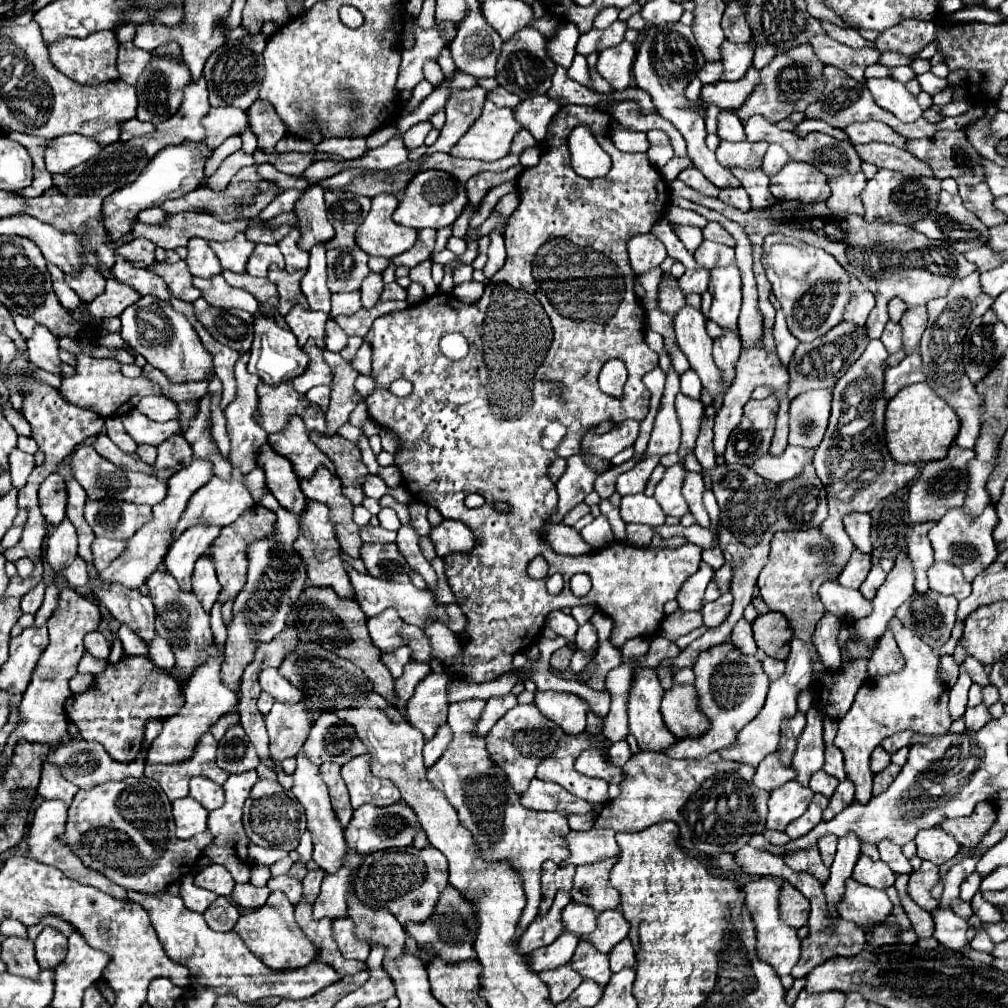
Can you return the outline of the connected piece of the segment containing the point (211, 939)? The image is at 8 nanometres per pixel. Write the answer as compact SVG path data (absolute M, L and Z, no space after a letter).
M129 892L127 898L133 902L139 902L145 908L167 956L187 966L191 976L201 986L215 990L217 996L233 994L235 998L239 998L239 1002L257 1002L267 996L279 996L285 1000L303 1000L303 998L309 998L311 994L317 994L325 986L331 986L337 980L341 980L341 976L335 970L331 970L331 966L321 962L311 962L299 970L289 970L289 972L287 970L277 972L277 970L265 968L263 962L259 962L259 958L255 958L247 950L243 940L235 936L233 930L229 932L211 930L203 914L187 910L179 896L173 896L167 892L159 892L159 894Z

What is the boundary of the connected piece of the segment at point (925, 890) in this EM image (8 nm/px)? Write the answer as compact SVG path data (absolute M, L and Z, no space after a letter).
M923 862L919 870L915 870L909 878L909 886L907 886L907 892L909 896L927 912L935 910L941 900L935 900L931 896L931 888L939 882L939 866L935 866L933 862Z

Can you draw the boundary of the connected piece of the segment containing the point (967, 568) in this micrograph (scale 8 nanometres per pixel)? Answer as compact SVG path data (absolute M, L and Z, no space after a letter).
M989 504L985 512L977 518L971 518L963 512L963 508L949 510L931 530L929 530L929 542L935 550L935 560L947 560L961 568L967 582L973 582L973 576L981 574L991 562L997 560L997 544L993 540L993 530L997 526L997 514L995 508Z

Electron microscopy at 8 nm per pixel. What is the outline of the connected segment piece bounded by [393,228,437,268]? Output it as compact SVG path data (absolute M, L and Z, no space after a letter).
M431 228L419 230L415 246L411 250L407 250L407 252L403 252L403 254L393 258L395 266L409 266L409 268L413 268L413 266L417 266L423 260L429 260L431 254L433 254L436 237L436 230Z

